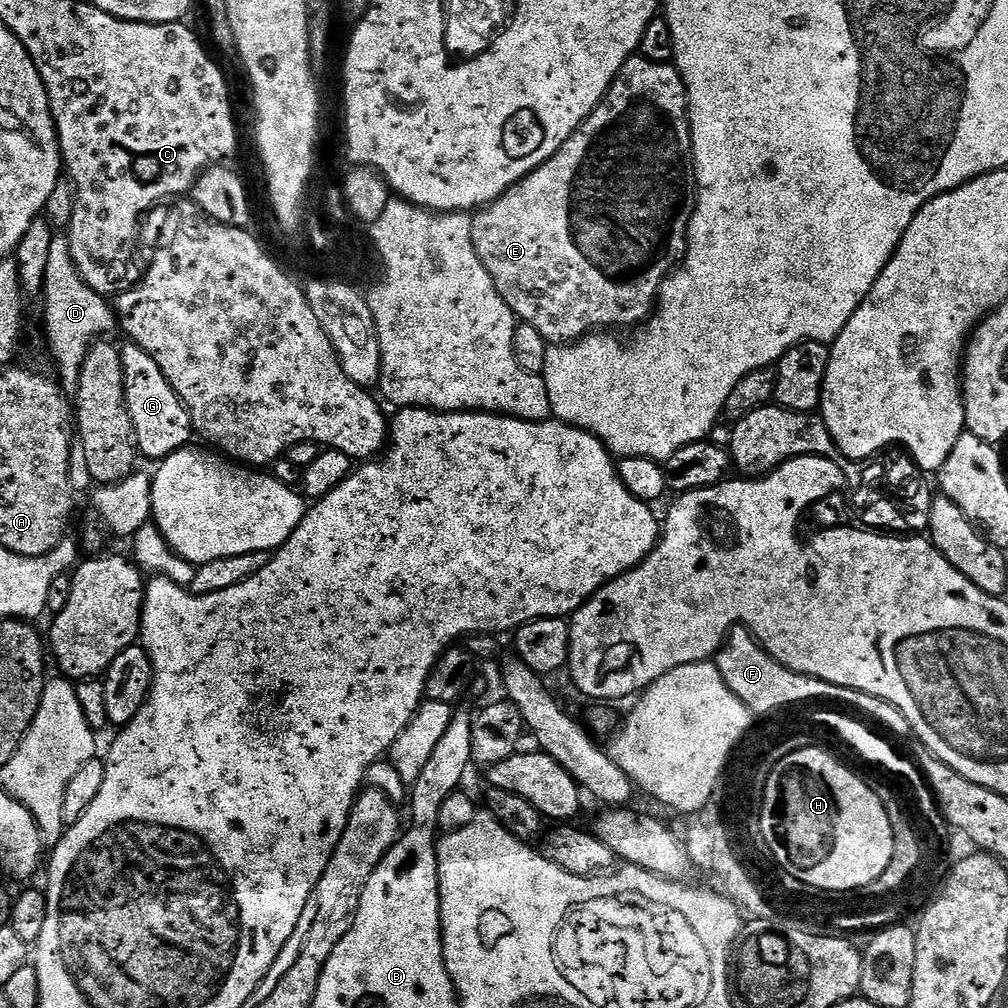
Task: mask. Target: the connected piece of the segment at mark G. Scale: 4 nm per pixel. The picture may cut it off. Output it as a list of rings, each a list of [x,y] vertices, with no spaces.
[[[131,342],[125,345],[120,348],[120,357],[124,371],[126,406],[130,410],[130,420],[134,422],[136,451],[143,459],[145,456],[148,460],[159,462],[179,448],[187,448],[193,443],[192,416],[182,398],[178,398],[174,386],[166,382],[166,374],[158,370],[158,362],[154,362],[154,358],[150,358],[142,346]]]

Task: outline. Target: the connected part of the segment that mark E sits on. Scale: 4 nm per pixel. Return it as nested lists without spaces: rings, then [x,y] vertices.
[[[639,54],[631,56],[614,78],[604,101],[578,126],[578,130],[542,166],[506,190],[492,204],[486,204],[472,216],[472,241],[482,266],[494,278],[498,294],[510,306],[517,321],[534,326],[549,345],[574,344],[583,336],[601,330],[635,329],[652,315],[664,280],[676,271],[688,252],[688,231],[696,209],[696,162],[692,158],[692,127],[688,121],[688,95],[675,63],[654,62]]]

